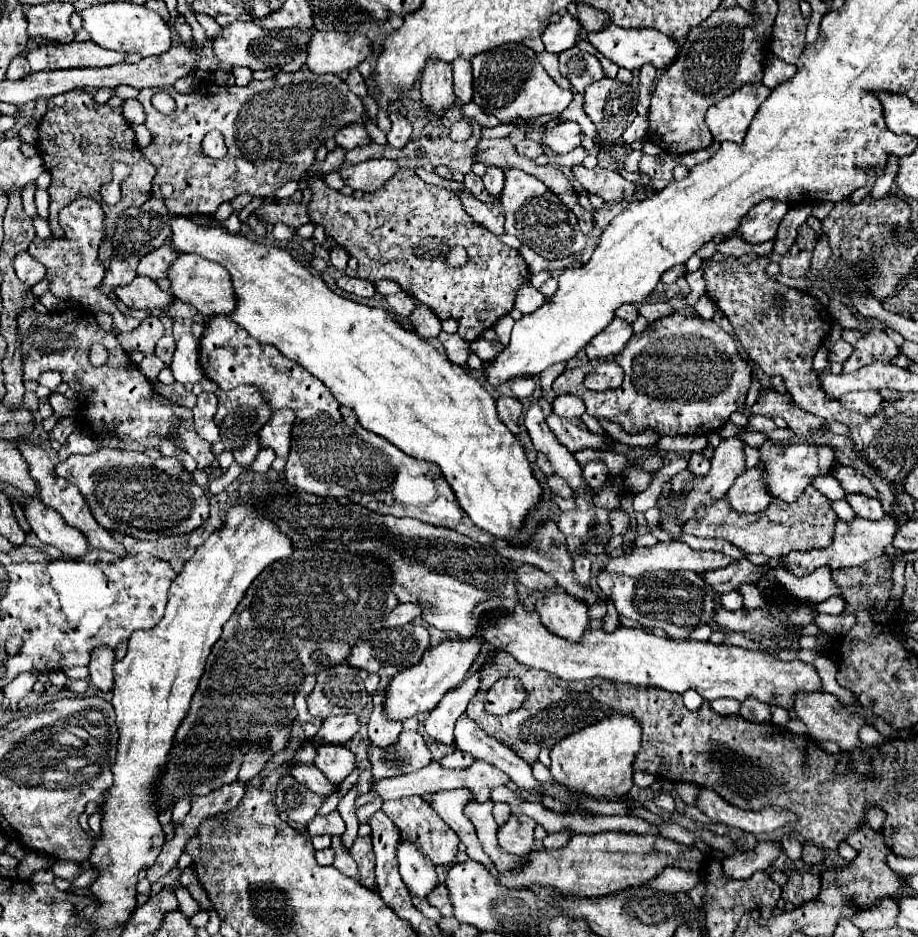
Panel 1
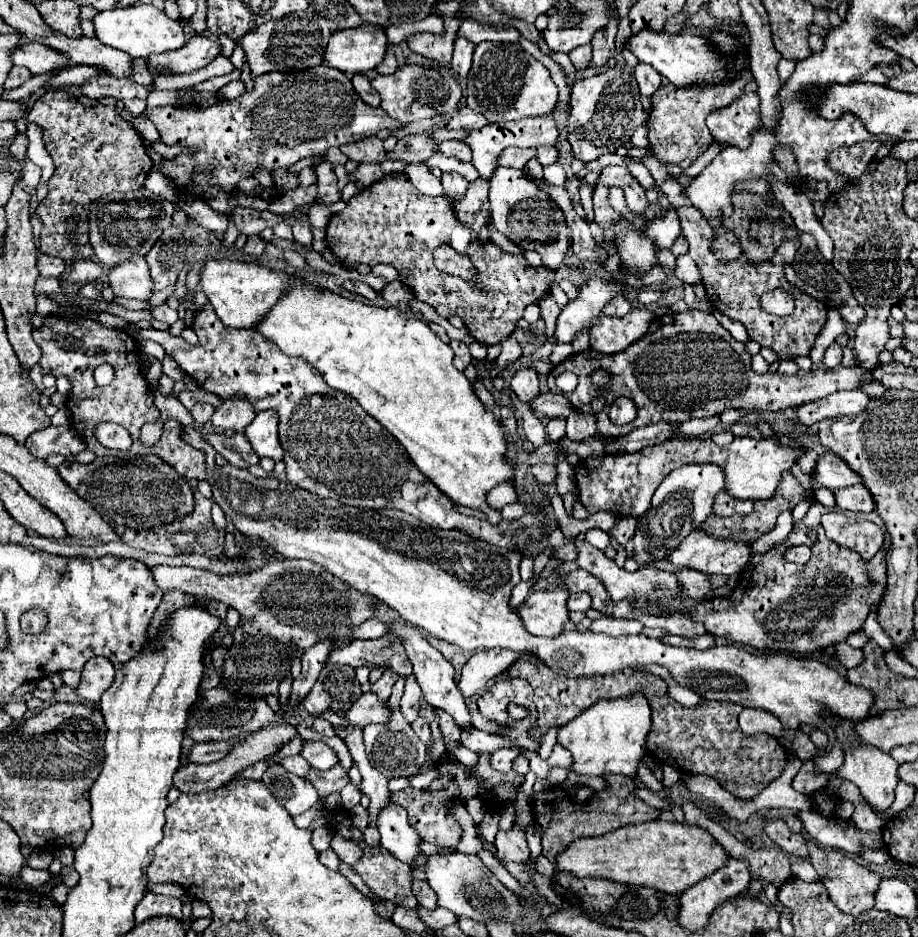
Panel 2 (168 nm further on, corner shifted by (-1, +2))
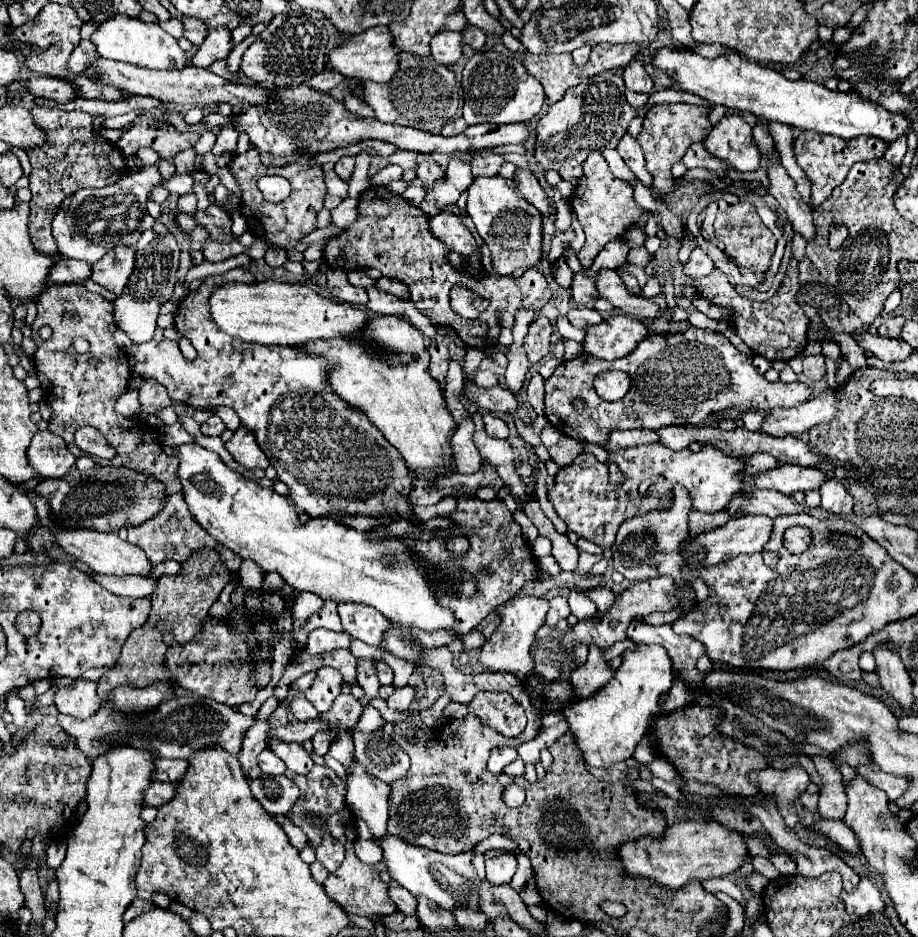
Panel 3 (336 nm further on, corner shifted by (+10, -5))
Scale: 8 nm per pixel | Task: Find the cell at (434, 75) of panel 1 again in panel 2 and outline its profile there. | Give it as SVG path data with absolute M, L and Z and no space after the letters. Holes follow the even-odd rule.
M438 3L438 9L444 15L446 33L442 37L436 37L432 33L416 33L412 39L408 39L408 47L430 61L438 61L440 65L450 65L456 31L460 27L460 21L454 17L454 13L460 9L460 3Z

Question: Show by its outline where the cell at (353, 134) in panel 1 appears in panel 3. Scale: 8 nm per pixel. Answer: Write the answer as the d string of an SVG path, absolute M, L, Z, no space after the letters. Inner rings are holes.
M343 156L337 164L335 164L335 172L337 176L343 180L343 182L349 182L351 174L353 174L353 168L355 168L355 156Z

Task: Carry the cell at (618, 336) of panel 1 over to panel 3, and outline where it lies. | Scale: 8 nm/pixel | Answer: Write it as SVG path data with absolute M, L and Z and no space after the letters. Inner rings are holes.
M611 314L603 322L589 326L583 350L603 360L617 360L631 354L649 334L647 326L625 314Z

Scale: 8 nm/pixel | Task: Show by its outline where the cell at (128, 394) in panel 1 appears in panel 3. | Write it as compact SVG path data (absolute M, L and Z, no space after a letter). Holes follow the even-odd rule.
M53 284L37 300L37 318L31 326L33 338L41 326L53 328L53 338L73 340L82 336L89 342L89 356L69 352L49 352L39 348L33 356L35 368L39 374L45 374L51 382L45 402L51 406L53 414L49 420L49 432L65 440L67 448L79 458L83 450L75 446L75 432L83 426L97 428L117 450L117 456L111 460L113 466L125 466L135 472L145 472L165 486L165 494L181 492L181 482L177 480L177 460L167 456L159 446L159 432L147 428L137 418L123 418L115 414L117 398L127 390L131 370L127 354L119 350L113 340L117 326L113 324L113 302L105 300L101 294L89 292L83 284ZM87 370L87 372L85 372Z

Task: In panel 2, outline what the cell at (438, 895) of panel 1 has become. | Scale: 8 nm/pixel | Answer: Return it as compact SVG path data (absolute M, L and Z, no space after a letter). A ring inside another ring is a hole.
M412 881L412 893L418 899L418 905L426 907L426 909L436 909L438 907L438 897L432 891L432 887L428 885L428 881Z

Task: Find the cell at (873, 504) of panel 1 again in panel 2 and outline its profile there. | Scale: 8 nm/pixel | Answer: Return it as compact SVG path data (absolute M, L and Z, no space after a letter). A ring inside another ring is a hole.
M852 485L852 487L838 489L834 491L834 495L836 495L838 507L844 511L864 511L864 513L876 511L876 501L864 485Z

